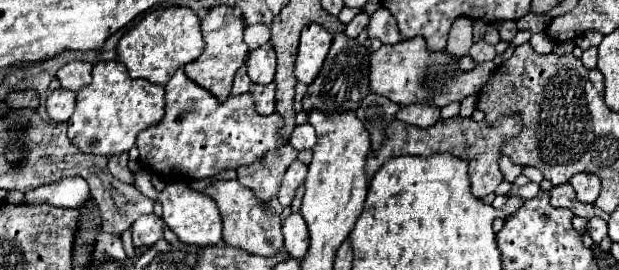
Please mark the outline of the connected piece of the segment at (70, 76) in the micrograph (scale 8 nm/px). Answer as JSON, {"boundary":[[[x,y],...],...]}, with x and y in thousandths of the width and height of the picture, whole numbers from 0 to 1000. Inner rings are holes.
{"boundary":[[[116,226],[116,233],[107,233],[103,248],[97,248],[90,285],[94,285],[100,322],[126,337],[126,330],[132,330],[136,315],[142,315],[149,300],[145,270],[149,270],[149,241],[145,233]]]}

